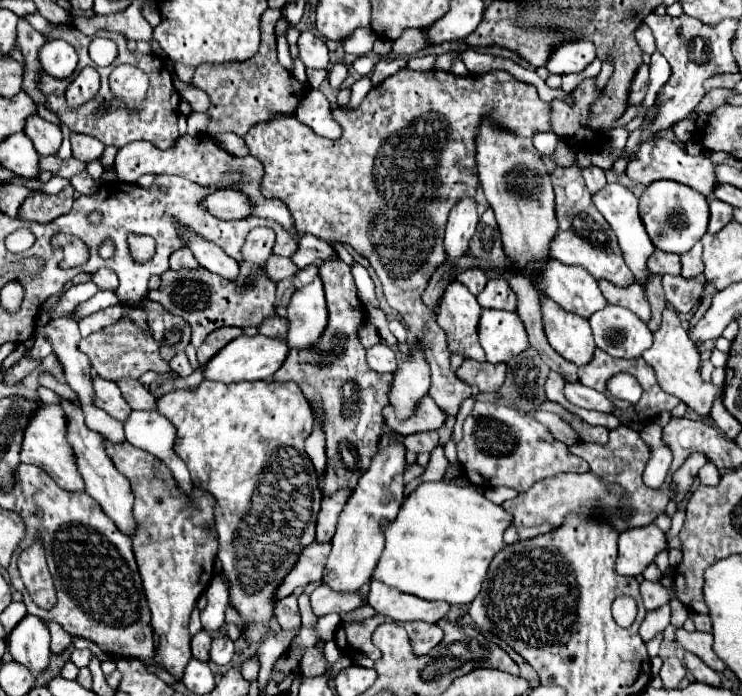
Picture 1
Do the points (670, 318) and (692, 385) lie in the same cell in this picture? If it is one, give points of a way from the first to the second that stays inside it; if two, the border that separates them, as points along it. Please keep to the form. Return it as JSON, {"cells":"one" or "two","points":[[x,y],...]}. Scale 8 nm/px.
{"cells":"one","points":[[680,352]]}

